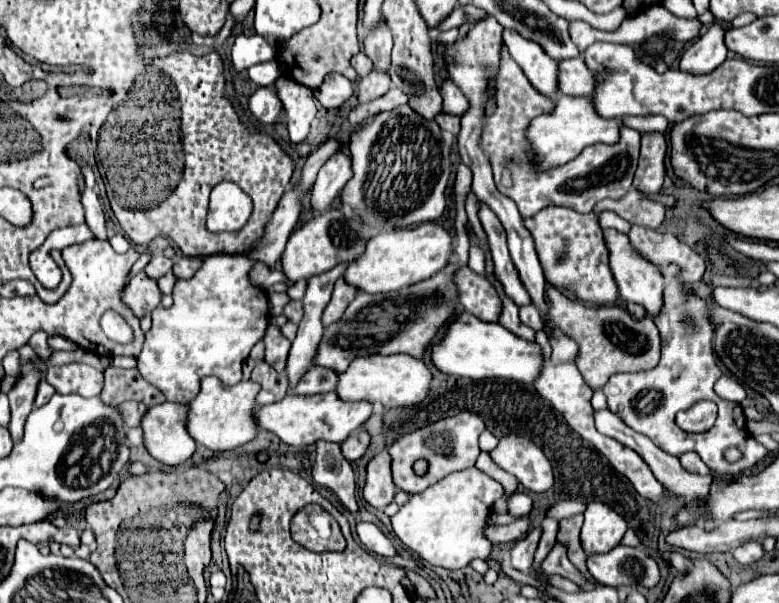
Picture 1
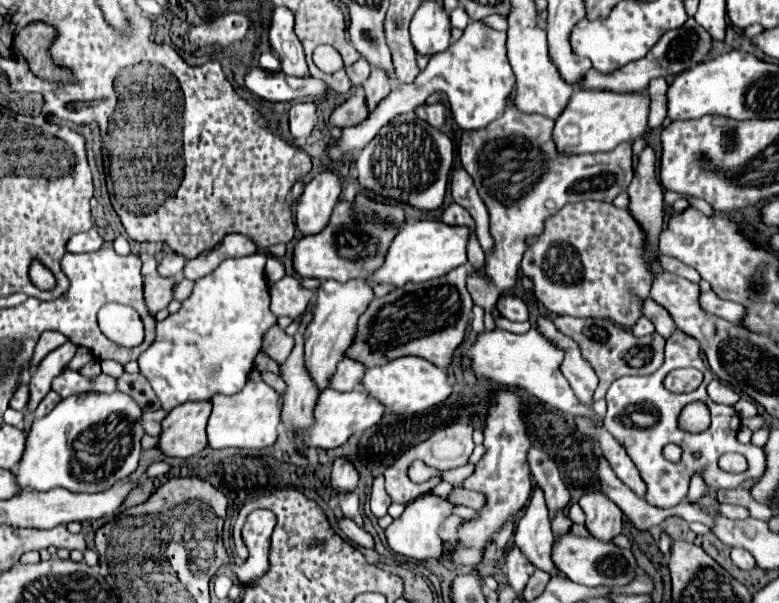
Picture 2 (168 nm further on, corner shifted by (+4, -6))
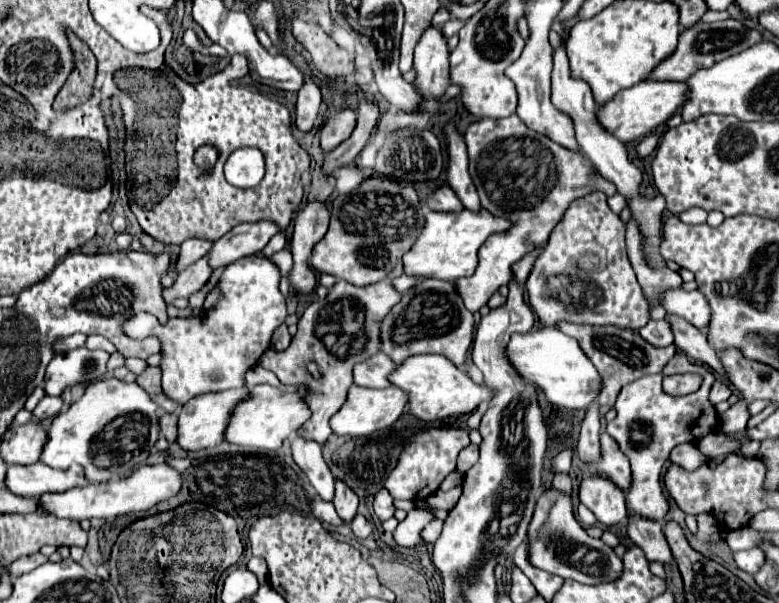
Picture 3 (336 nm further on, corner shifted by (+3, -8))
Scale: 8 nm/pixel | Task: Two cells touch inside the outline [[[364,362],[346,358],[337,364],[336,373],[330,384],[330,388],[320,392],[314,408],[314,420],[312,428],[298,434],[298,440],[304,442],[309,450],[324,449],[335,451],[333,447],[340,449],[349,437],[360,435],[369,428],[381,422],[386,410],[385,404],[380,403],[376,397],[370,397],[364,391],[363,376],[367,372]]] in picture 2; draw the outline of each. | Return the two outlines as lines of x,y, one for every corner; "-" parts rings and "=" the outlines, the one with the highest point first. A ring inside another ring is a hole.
346,358
340,361
340,364
337,364
336,373
333,374
330,388
339,392
364,390
362,382
367,368
364,362
355,359
=
328,388
317,397
314,408
315,424
308,431
299,432
297,439
304,442
309,450
335,451
333,447
339,450
349,437
358,436
380,423
386,411
385,404
380,403
376,397
370,397
364,390
339,392

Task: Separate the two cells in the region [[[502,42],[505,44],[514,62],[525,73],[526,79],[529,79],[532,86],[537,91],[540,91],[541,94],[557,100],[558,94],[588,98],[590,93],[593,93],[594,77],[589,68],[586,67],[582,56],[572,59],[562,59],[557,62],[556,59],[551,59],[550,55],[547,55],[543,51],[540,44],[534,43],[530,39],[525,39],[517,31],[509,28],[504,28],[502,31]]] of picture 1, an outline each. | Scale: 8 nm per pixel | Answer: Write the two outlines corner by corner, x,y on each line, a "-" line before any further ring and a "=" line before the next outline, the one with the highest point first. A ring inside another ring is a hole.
504,28
502,42
532,86
541,94
557,100
558,62
556,59
551,59
540,44
525,39
513,29
=
579,56
558,61
557,93
588,98
593,93
594,77

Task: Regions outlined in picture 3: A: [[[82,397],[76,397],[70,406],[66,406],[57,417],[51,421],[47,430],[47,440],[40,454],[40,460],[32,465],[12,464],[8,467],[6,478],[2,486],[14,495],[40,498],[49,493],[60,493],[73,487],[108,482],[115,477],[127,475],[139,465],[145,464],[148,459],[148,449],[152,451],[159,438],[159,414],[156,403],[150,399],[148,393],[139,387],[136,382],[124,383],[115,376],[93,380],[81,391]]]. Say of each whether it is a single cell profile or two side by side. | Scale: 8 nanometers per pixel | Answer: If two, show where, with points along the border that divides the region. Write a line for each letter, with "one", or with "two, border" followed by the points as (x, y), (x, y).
A: two, border (39, 462), (41, 461), (59, 470), (65, 470), (72, 465), (77, 465), (88, 482)

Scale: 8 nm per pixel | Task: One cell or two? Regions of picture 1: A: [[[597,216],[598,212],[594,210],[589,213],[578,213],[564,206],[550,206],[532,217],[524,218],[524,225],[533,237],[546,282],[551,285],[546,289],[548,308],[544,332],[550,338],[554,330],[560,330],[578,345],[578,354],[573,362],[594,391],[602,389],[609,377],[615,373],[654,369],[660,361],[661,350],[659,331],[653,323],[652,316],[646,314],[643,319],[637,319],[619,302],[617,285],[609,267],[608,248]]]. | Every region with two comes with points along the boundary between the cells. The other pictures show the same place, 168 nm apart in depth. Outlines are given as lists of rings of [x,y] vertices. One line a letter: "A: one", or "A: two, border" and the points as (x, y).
A: two, border (551, 285), (557, 286), (577, 299), (589, 304), (600, 305), (619, 302)

